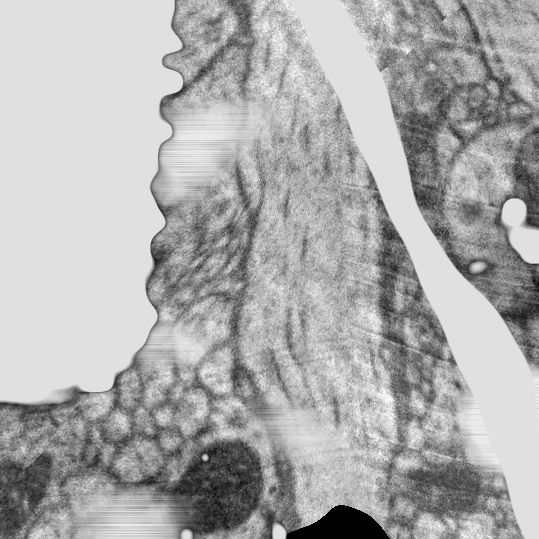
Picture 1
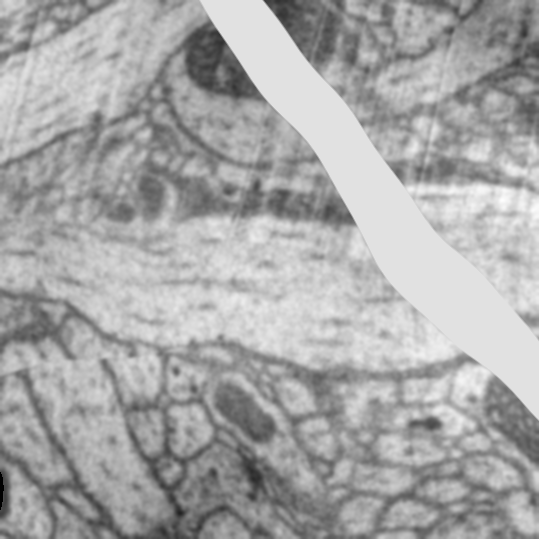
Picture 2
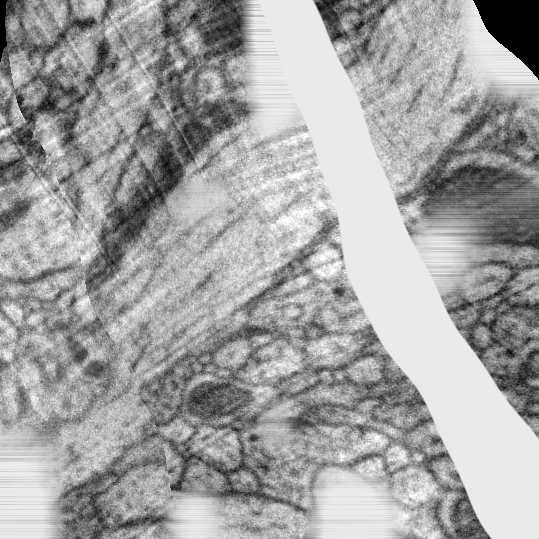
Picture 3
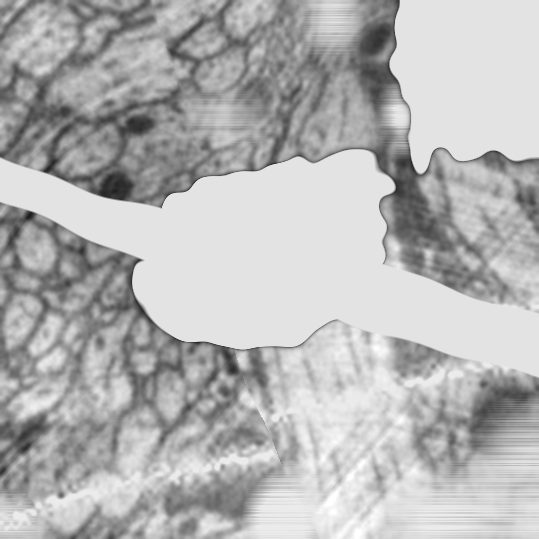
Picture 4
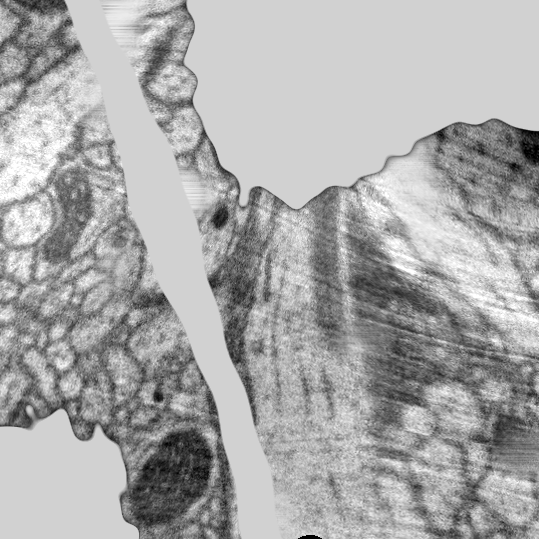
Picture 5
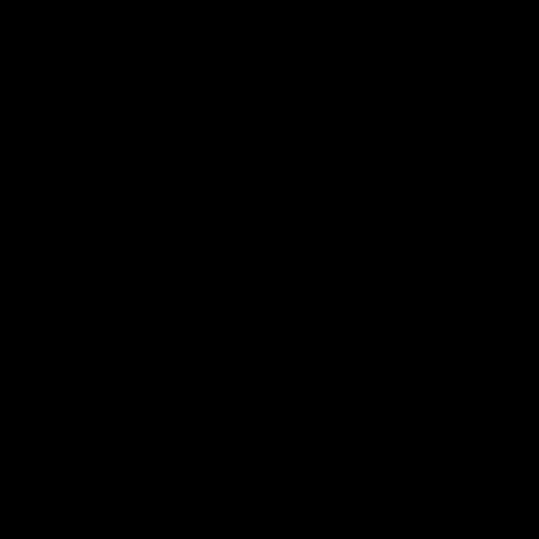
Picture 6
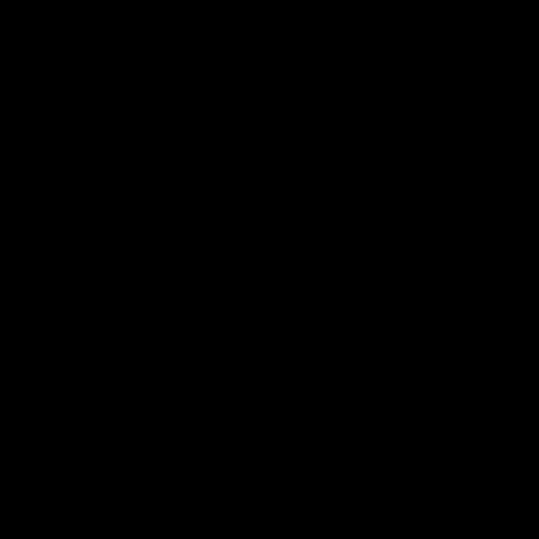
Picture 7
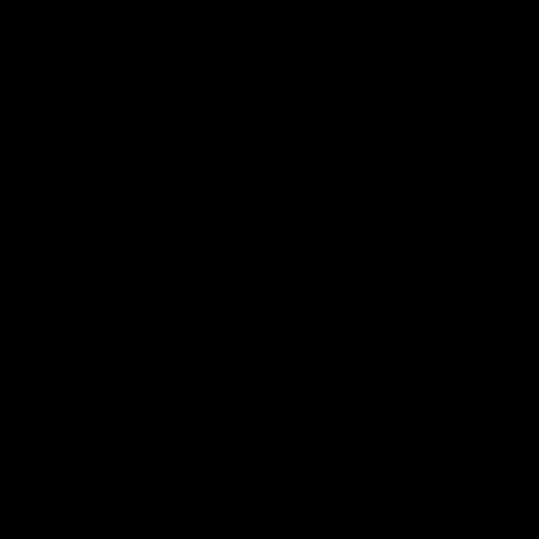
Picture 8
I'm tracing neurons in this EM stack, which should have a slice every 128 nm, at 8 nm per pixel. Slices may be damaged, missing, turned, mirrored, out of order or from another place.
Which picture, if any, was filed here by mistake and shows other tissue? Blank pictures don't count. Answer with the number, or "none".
none

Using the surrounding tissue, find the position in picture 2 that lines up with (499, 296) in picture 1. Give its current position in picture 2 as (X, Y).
(388, 112)

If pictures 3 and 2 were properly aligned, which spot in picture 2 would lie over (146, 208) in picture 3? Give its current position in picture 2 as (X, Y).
(303, 222)

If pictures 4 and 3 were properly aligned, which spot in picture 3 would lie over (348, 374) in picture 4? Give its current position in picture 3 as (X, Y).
(262, 166)

